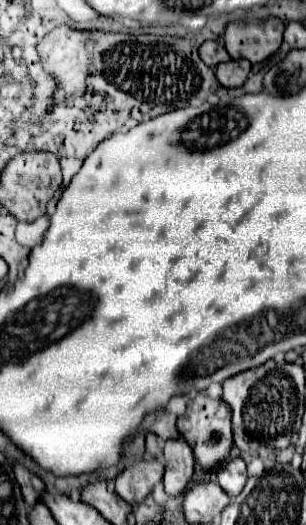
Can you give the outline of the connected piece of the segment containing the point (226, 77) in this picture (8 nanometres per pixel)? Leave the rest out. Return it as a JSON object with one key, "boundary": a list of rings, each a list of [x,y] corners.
{"boundary":[[[237,59],[217,65],[215,75],[223,87],[243,87],[249,71],[251,71],[251,63],[247,59]]]}

